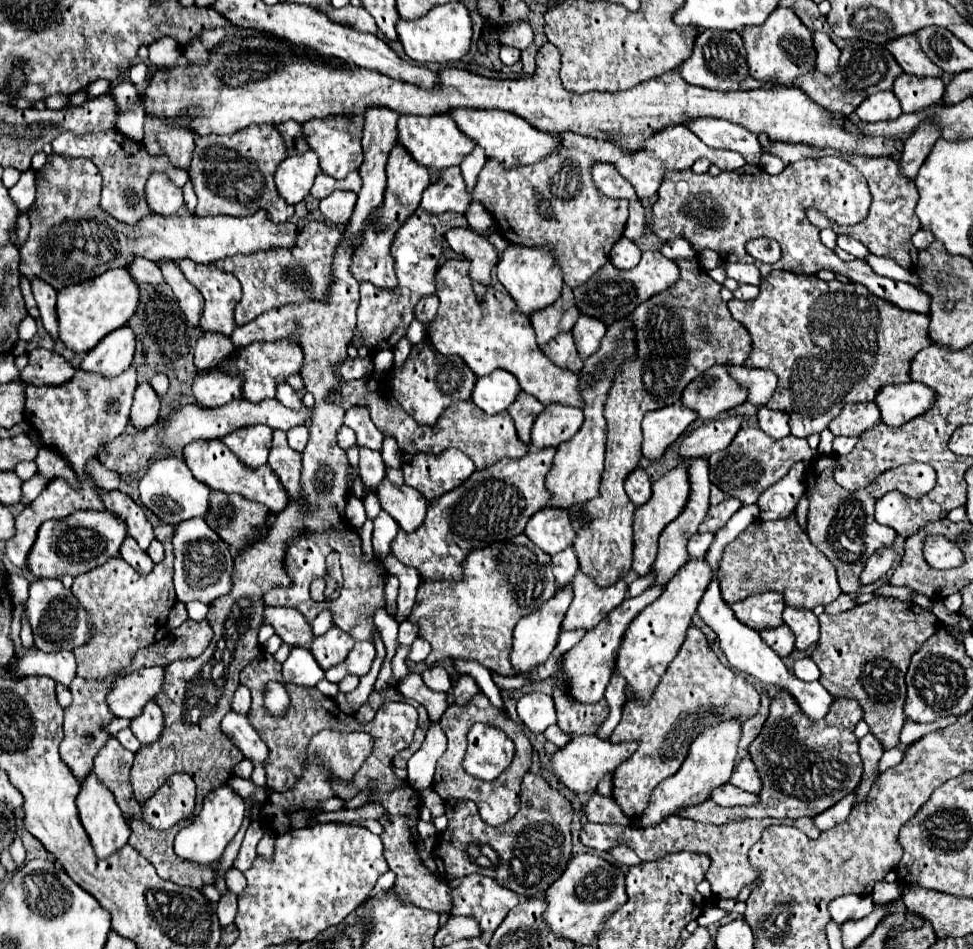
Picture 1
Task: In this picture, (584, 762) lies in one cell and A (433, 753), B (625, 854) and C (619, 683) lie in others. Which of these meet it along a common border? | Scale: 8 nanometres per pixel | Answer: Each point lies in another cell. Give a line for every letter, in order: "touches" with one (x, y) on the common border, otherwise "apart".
A: apart
B: apart
C: touches (601, 737)

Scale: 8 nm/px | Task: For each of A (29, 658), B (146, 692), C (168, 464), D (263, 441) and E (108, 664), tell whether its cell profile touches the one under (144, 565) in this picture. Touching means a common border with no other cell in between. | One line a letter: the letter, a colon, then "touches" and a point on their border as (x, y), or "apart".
A: apart
B: apart
C: apart
D: apart
E: touches (134, 568)

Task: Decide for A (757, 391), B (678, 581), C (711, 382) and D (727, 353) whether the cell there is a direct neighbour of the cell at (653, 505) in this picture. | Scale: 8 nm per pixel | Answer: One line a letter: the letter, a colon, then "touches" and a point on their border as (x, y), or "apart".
A: apart
B: apart
C: apart
D: touches (632, 537)

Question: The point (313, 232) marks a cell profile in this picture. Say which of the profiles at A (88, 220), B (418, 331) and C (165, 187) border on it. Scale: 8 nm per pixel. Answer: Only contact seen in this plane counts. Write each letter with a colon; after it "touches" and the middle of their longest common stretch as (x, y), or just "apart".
A: touches (262, 249)
B: apart
C: apart

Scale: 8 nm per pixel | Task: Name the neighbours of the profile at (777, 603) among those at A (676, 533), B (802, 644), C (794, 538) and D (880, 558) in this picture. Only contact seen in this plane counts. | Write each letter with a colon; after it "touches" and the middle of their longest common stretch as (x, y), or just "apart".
A: apart
B: touches (782, 614)
C: touches (762, 592)
D: apart

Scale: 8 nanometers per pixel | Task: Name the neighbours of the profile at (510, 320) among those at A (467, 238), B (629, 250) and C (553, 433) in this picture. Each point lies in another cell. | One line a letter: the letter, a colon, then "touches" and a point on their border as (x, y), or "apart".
A: touches (472, 284)
B: apart
C: touches (565, 404)

